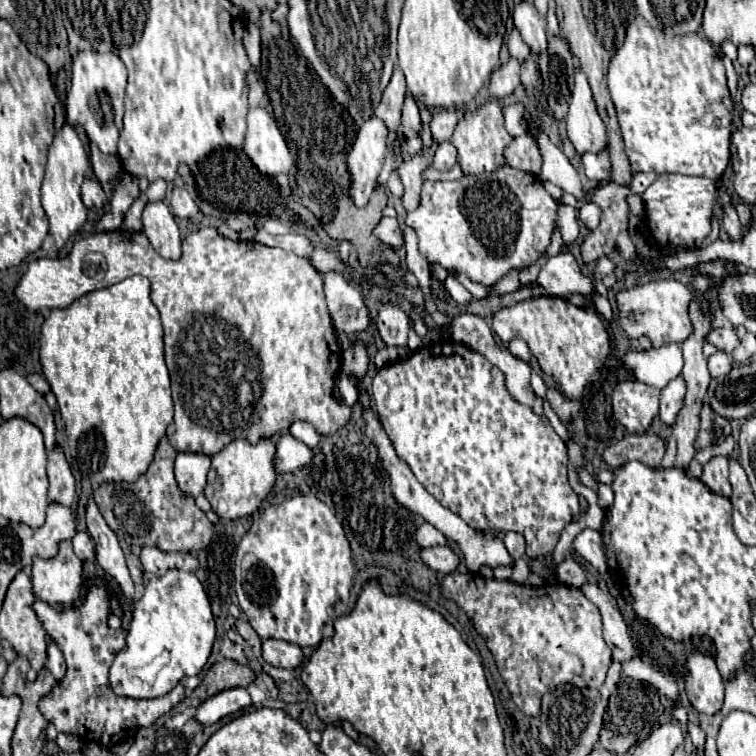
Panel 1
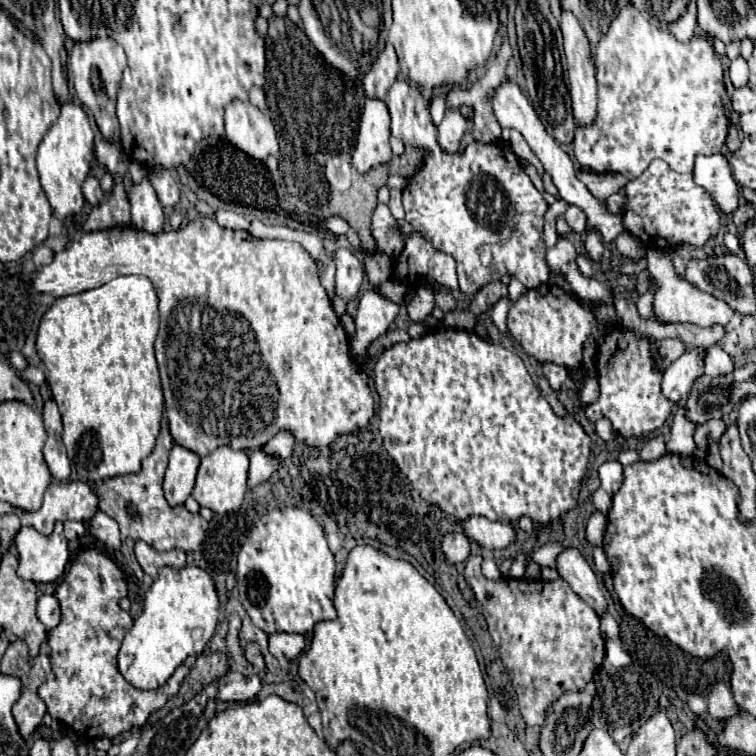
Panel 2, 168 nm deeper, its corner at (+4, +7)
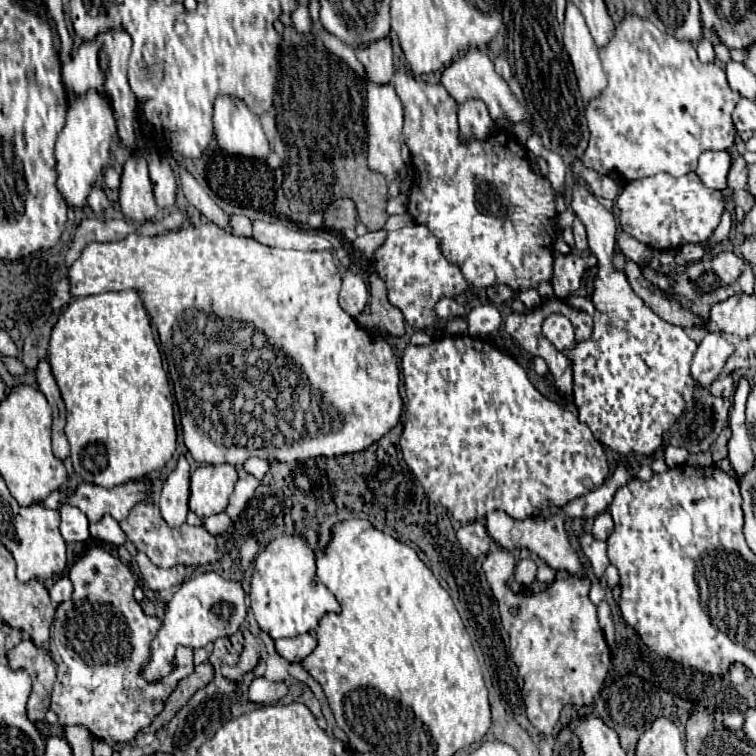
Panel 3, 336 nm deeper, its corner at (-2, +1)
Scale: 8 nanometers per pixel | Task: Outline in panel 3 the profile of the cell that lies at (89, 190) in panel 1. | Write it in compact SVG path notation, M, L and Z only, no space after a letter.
M94 186L94 188L90 190L88 198L86 198L86 204L88 204L96 214L102 214L102 212L110 206L110 200L108 200L108 196L106 196L104 188Z

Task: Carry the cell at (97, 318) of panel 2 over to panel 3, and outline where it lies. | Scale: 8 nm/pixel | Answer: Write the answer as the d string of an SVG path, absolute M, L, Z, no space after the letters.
M136 290L76 298L60 314L48 348L48 362L66 404L66 438L76 474L96 486L114 488L160 470L176 450L176 422L168 376L150 328L148 312Z

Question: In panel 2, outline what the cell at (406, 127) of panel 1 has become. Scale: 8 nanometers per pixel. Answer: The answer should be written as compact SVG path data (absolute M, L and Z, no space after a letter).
M396 80L396 84L390 88L386 96L386 106L392 116L392 124L390 124L392 136L400 138L404 144L416 146L426 152L424 166L418 170L418 174L414 174L408 180L402 192L406 220L438 252L454 256L458 266L460 290L466 296L472 296L482 286L500 278L502 274L512 274L512 278L520 280L526 288L536 288L540 284L546 284L550 272L546 266L546 248L542 244L542 226L544 226L544 214L548 210L548 202L530 182L530 178L524 174L516 154L502 142L498 144L472 142L468 144L464 154L444 154L436 142L436 126L430 120L426 98L420 94L420 90L414 84L408 84L406 80Z

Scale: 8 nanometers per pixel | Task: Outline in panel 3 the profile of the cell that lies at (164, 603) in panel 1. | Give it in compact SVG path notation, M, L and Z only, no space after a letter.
M216 572L198 574L184 584L180 584L166 606L166 614L162 620L162 628L158 630L152 642L152 658L144 668L144 676L148 680L160 680L170 672L170 662L174 660L176 646L202 648L216 638L232 636L246 618L246 592L240 580L226 580Z

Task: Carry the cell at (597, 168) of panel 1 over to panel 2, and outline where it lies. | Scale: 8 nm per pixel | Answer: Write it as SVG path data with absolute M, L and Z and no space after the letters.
M626 4L610 24L608 34L598 42L596 64L598 116L592 126L578 126L574 136L574 156L582 168L636 178L652 160L660 158L674 172L692 172L698 154L722 152L728 134L728 120L722 108L722 62L704 36L678 42L668 30L650 24L632 4Z

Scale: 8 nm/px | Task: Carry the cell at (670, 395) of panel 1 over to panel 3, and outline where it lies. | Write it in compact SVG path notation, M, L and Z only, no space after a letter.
M710 330L704 336L704 340L698 346L694 360L692 360L692 378L696 380L696 388L710 386L722 372L722 368L732 352L734 352L734 346L730 342L726 342L722 332Z

